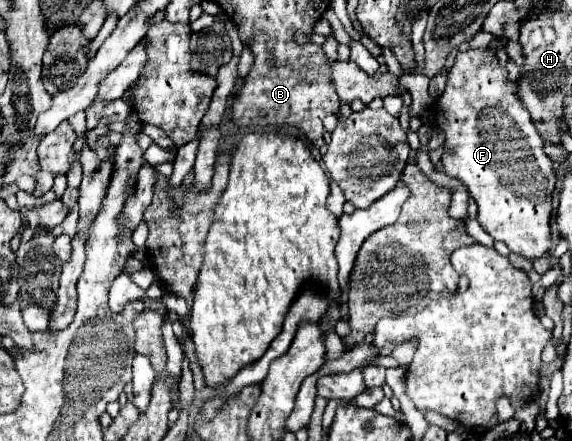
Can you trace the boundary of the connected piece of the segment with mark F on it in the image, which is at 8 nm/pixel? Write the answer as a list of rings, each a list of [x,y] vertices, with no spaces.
[[[468,49],[456,55],[454,65],[448,71],[446,89],[436,101],[436,125],[444,133],[444,173],[458,179],[468,187],[472,199],[478,205],[478,223],[496,241],[504,241],[510,251],[536,259],[550,249],[550,213],[552,191],[556,173],[552,159],[542,149],[542,137],[538,135],[528,109],[518,97],[518,83],[508,79],[508,71],[500,65],[498,57],[490,49]]]

